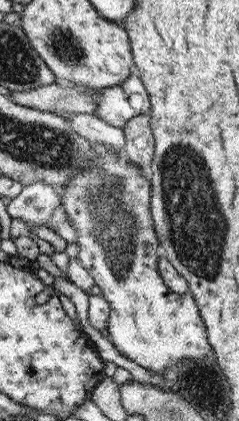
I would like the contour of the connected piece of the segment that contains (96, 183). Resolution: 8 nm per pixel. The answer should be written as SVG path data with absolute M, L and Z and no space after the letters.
M91 141L98 153L99 166L77 172L67 180L60 196L60 209L66 212L71 225L77 231L74 243L79 245L78 259L85 271L93 277L104 298L109 302L107 330L114 347L123 355L151 372L162 374L185 358L202 360L211 349L206 335L206 325L191 293L176 294L167 287L157 270L159 241L153 226L150 210L152 186L142 169L119 153L103 144Z

